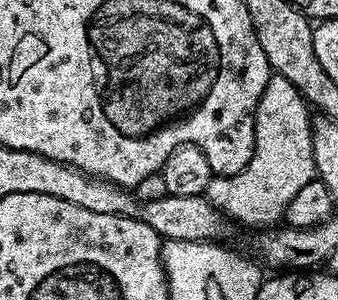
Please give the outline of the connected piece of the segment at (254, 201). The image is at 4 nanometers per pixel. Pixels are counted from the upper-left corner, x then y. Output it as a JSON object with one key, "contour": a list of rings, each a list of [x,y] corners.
{"contour":[[[273,74],[268,80],[266,89],[256,106],[256,152],[252,160],[236,175],[213,178],[206,192],[207,199],[216,206],[217,211],[223,211],[229,220],[241,219],[251,229],[268,229],[279,224],[285,218],[288,202],[310,180],[317,178],[316,166],[312,160],[312,119],[309,104],[286,81],[286,77]]]}

